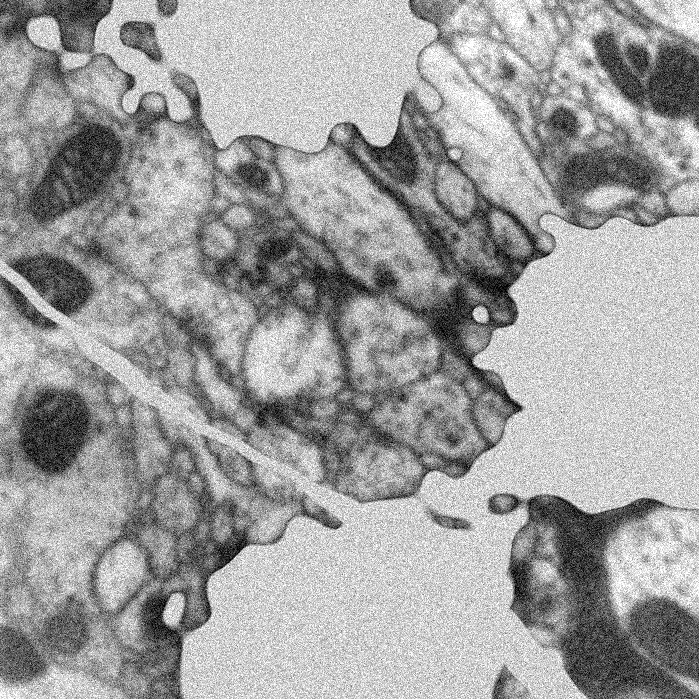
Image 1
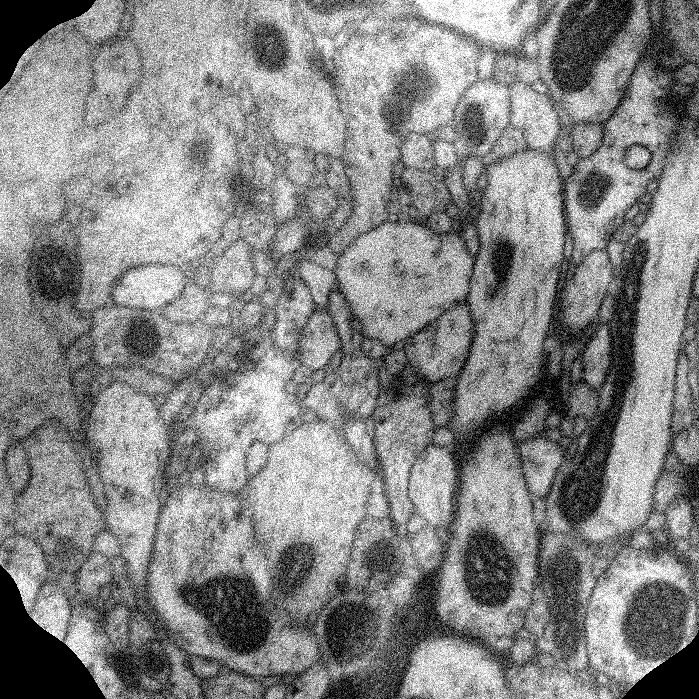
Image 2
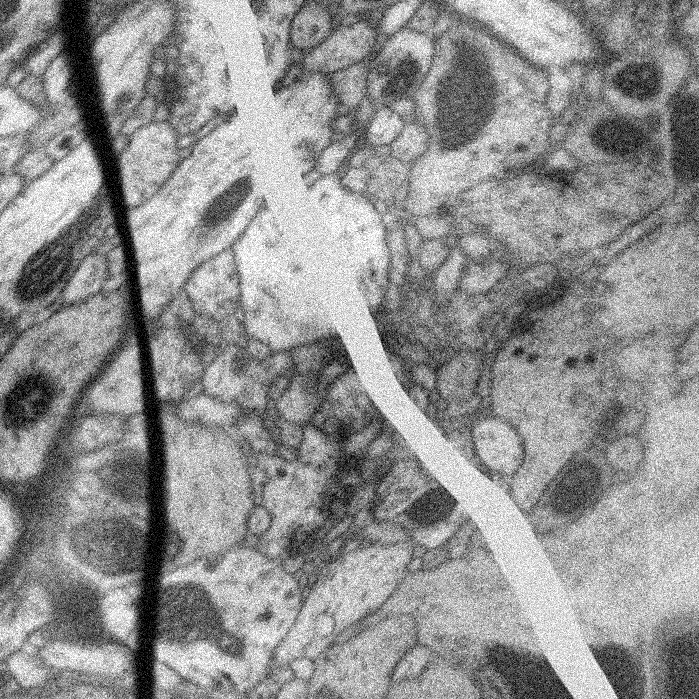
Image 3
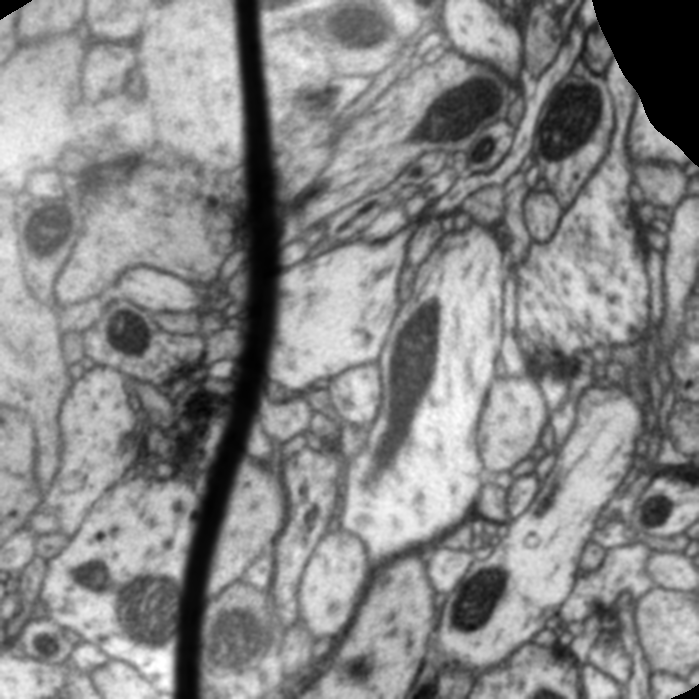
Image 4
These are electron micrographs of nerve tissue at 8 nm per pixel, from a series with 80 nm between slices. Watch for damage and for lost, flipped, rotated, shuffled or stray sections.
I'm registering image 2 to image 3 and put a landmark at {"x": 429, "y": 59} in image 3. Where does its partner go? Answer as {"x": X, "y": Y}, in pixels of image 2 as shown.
{"x": 469, "y": 86}

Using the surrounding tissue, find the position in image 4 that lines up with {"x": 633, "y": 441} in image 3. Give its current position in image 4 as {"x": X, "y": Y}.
{"x": 46, "y": 167}

